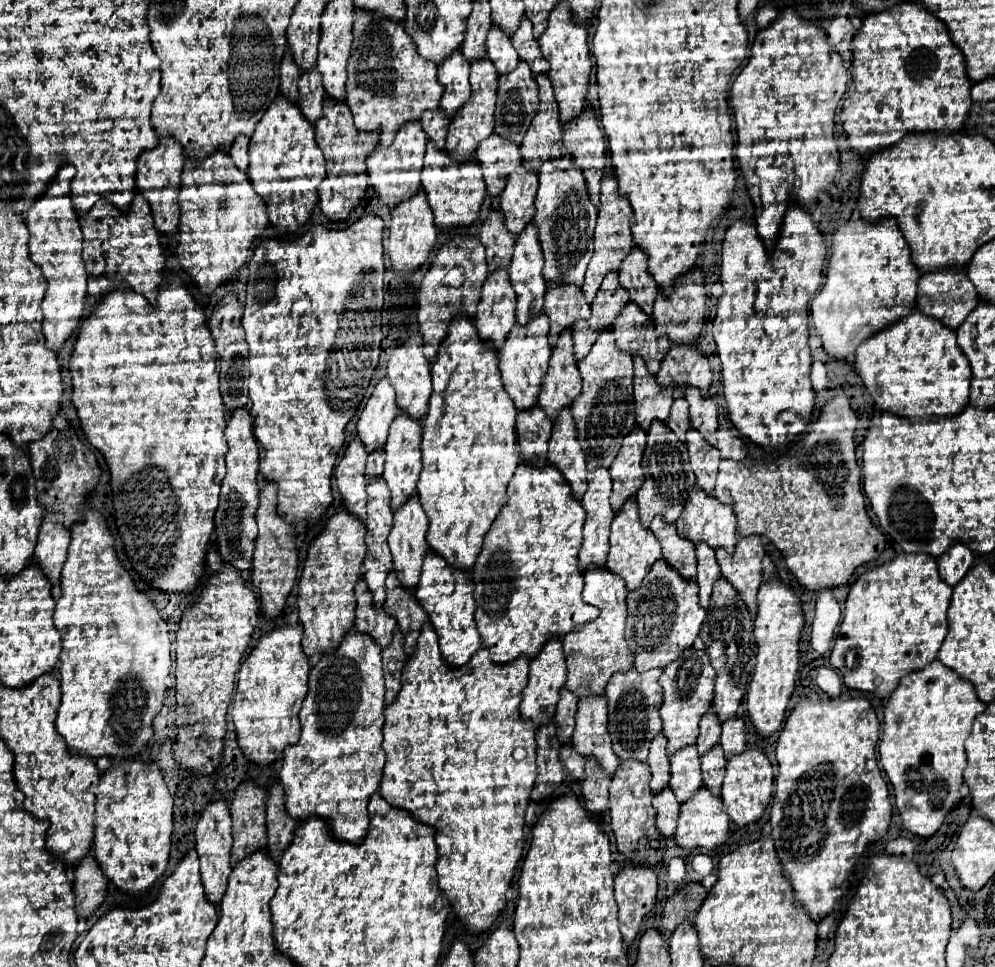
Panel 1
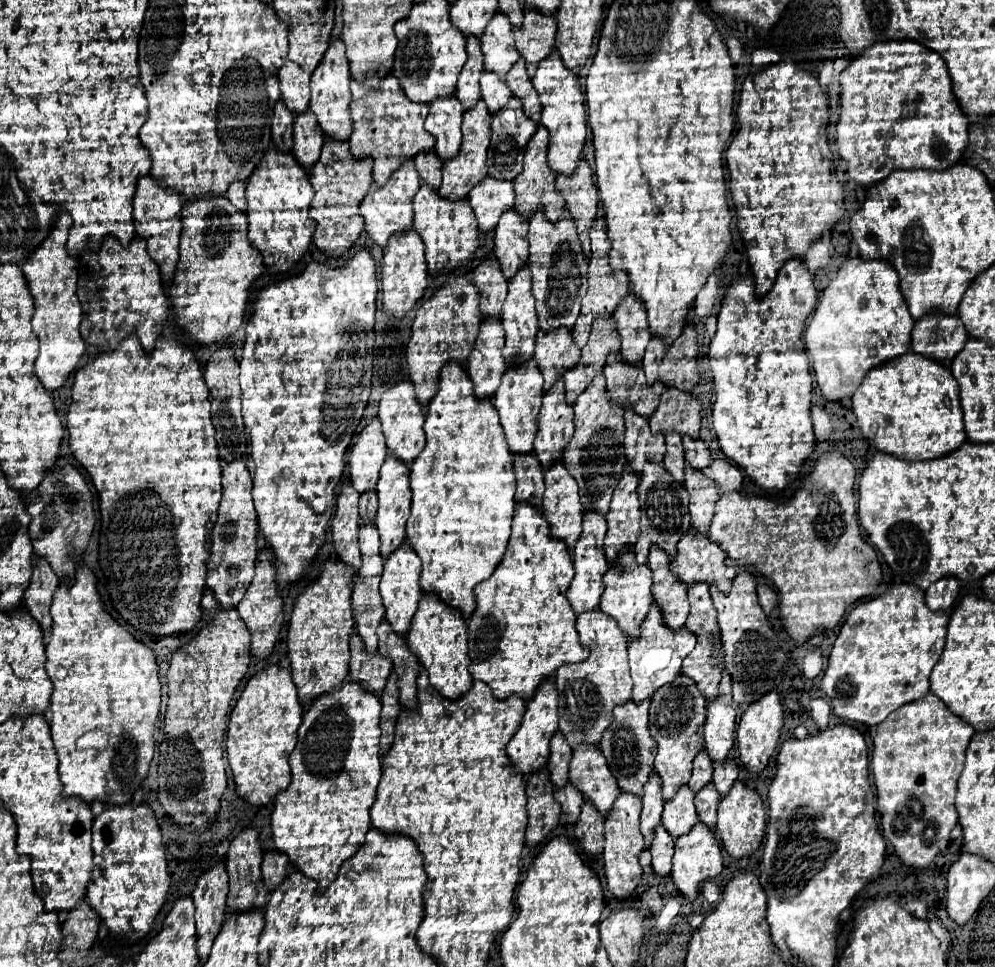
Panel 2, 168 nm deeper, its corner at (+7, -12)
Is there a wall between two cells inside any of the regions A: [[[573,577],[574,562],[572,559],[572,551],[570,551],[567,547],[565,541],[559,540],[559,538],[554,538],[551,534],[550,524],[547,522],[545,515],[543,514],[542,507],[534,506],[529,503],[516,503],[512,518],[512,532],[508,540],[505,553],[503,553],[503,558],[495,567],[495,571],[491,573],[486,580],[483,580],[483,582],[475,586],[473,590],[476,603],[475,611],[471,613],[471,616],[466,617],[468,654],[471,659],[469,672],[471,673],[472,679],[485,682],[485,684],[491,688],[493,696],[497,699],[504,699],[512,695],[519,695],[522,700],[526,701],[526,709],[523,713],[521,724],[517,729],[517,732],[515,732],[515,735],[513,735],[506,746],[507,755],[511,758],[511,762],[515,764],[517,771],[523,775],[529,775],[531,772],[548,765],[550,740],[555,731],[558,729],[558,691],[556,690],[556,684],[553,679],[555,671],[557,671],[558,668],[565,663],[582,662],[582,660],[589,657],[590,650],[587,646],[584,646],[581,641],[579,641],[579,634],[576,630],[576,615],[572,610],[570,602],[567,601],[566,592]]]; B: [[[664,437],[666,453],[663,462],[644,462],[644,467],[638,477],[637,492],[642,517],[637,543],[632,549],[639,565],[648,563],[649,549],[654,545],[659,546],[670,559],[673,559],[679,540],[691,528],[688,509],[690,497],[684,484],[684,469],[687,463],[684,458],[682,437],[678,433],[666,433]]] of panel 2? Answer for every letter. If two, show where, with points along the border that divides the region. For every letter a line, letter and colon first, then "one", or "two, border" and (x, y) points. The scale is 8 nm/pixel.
A: two, border (552, 677), (547, 676), (534, 689), (532, 695), (525, 700)
B: two, border (662, 462), (669, 473), (677, 481), (683, 483)

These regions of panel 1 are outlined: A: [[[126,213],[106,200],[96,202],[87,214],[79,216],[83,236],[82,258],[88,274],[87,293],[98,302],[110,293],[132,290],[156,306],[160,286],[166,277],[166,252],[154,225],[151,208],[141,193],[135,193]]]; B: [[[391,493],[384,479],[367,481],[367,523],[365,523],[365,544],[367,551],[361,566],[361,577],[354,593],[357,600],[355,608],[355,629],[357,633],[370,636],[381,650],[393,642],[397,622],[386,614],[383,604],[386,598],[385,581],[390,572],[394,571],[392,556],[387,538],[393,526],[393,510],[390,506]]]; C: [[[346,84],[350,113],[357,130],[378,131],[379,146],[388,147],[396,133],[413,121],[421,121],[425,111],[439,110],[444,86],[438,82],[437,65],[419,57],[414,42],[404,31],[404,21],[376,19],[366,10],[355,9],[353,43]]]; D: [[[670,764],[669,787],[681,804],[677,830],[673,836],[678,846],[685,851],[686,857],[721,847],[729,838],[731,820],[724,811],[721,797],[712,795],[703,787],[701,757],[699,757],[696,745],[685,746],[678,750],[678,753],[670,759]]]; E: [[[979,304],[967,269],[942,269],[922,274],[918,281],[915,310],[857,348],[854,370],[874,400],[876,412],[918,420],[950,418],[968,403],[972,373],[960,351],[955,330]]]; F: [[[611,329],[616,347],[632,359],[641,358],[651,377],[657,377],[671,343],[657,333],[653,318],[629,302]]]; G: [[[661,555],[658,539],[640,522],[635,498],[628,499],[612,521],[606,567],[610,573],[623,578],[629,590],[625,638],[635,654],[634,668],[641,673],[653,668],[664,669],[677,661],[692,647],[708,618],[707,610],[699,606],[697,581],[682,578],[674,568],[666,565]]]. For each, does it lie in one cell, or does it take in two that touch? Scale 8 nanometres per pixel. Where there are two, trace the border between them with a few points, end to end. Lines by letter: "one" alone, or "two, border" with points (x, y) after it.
A: one
B: two, border (362, 577), (371, 594), (371, 602), (378, 609), (382, 609)
C: one
D: two, border (702, 786), (692, 796), (681, 804)
E: two, border (915, 310), (925, 316), (933, 317), (954, 331)
F: one
G: two, border (660, 559), (649, 569), (639, 587), (629, 592)

